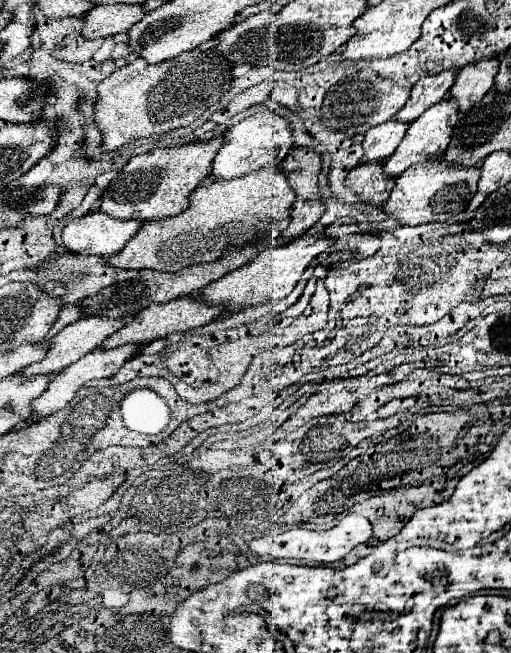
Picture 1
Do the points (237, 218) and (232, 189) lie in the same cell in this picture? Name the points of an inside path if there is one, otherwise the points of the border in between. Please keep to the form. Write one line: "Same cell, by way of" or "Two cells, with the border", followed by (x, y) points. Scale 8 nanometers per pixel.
Same cell, by way of (240, 204)

